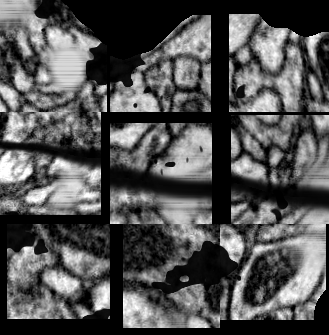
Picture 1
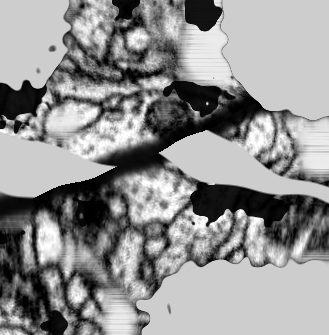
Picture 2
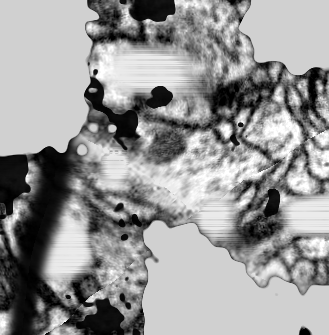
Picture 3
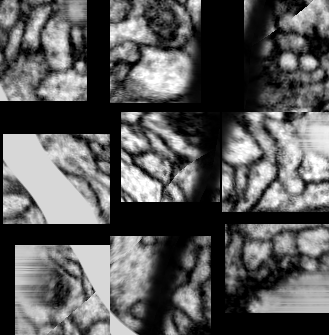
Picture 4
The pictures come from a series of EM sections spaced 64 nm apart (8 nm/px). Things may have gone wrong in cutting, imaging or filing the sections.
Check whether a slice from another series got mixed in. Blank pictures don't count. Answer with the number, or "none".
none

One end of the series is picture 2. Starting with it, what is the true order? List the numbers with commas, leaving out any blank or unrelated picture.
2, 4, 3, 1

